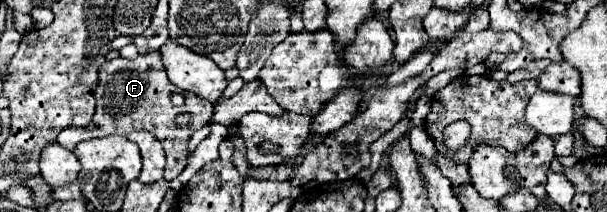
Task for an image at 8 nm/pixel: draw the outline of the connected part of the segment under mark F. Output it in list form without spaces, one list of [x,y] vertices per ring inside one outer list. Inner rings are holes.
[[[151,50],[147,54],[139,54],[135,60],[125,60],[125,58],[115,58],[105,62],[99,68],[99,86],[95,90],[95,98],[97,98],[97,112],[93,116],[93,122],[85,128],[67,128],[57,136],[57,142],[67,148],[67,150],[75,150],[75,146],[83,140],[91,140],[91,138],[101,138],[101,136],[109,136],[109,134],[121,134],[127,136],[133,130],[147,130],[151,132],[165,148],[165,154],[169,156],[169,164],[165,166],[165,180],[175,180],[185,164],[187,164],[187,142],[191,138],[191,134],[199,128],[203,128],[205,124],[209,124],[211,116],[213,116],[213,104],[201,100],[199,96],[187,92],[183,94],[183,90],[179,90],[175,84],[169,82],[167,78],[167,68],[163,66],[161,54],[159,50]],[[181,94],[183,96],[183,104],[175,106],[171,96]],[[179,114],[189,114],[191,122],[187,128],[179,128],[175,124],[175,118]]]

